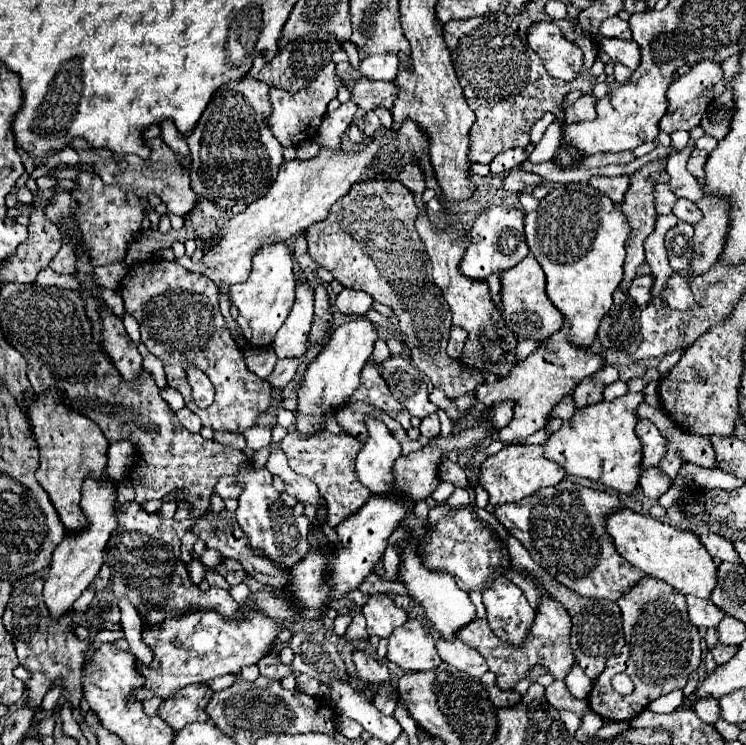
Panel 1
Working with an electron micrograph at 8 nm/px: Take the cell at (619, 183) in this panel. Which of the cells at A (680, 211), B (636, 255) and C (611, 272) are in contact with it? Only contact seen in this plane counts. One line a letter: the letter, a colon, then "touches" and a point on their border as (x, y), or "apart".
A: apart
B: touches (626, 190)
C: touches (602, 194)

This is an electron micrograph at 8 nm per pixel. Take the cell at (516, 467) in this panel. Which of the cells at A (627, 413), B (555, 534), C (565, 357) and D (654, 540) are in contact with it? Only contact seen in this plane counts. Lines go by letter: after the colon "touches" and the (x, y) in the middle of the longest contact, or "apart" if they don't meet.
A: touches (553, 461)
B: touches (531, 494)
C: touches (515, 444)
D: apart

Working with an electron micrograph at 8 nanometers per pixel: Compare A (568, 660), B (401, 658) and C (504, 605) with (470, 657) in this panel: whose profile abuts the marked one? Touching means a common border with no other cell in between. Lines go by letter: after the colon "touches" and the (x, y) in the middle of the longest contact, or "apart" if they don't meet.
A: touches (474, 650)
B: touches (437, 651)
C: apart

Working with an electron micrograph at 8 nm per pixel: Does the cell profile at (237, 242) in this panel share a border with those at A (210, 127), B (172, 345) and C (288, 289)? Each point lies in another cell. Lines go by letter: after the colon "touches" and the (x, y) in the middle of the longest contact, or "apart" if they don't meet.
A: touches (270, 186)
B: touches (197, 273)
C: touches (253, 259)

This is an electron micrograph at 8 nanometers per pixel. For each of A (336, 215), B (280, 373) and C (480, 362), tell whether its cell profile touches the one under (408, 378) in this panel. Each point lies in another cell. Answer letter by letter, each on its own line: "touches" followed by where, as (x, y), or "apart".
A: touches (416, 367)
B: apart
C: apart

